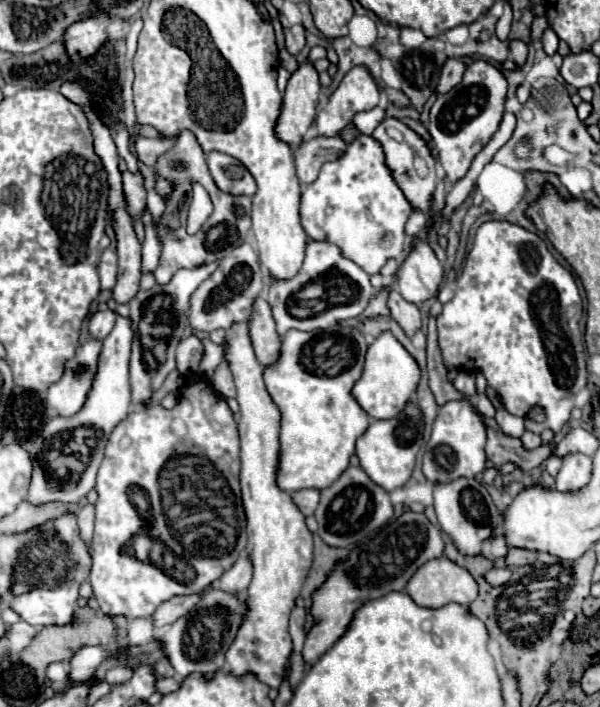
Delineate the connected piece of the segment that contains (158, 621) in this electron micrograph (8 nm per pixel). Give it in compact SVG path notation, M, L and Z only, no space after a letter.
M175 596L167 602L163 602L155 614L153 614L153 626L155 628L161 628L165 624L173 624L177 618L185 616L197 602L199 602L201 596Z

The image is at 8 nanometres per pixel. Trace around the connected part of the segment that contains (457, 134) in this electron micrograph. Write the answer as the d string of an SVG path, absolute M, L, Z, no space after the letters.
M475 60L471 66L467 66L467 72L459 88L455 86L447 94L437 96L431 108L429 134L439 152L439 162L451 182L461 180L467 174L475 154L497 132L499 122L505 114L505 96L507 80L503 72L485 60Z

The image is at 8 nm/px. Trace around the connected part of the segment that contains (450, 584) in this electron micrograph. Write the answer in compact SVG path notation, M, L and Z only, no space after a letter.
M449 558L429 560L413 574L405 590L413 602L425 608L441 608L449 602L467 606L477 598L477 582L473 576Z

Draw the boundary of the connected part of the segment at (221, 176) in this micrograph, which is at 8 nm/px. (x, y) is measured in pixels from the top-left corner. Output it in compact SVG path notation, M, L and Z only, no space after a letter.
M209 152L207 154L209 172L219 186L219 190L233 194L233 196L253 196L257 186L251 172L233 156L223 152Z

